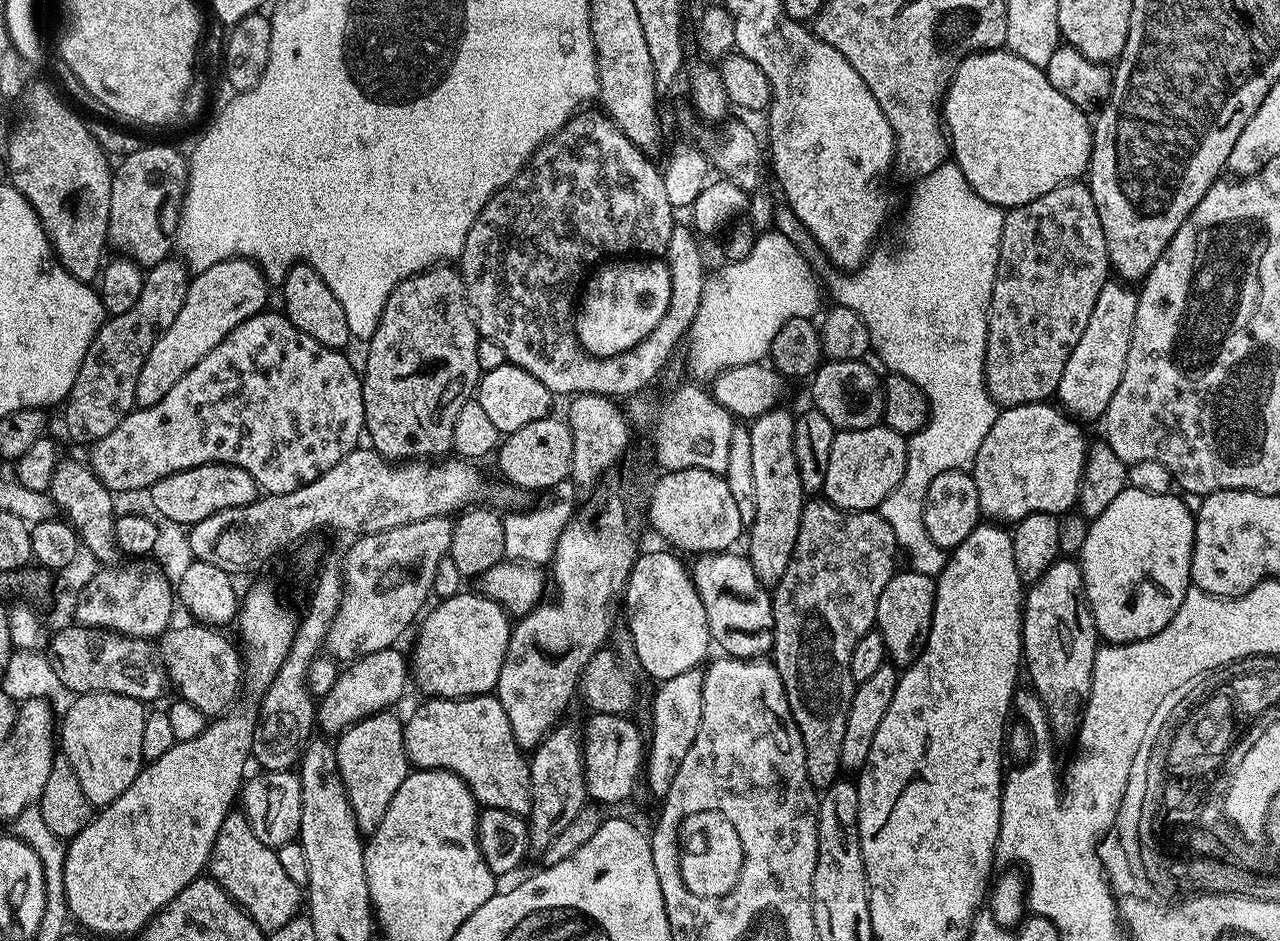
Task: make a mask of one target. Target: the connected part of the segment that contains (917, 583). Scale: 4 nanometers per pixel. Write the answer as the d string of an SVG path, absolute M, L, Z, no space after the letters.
M924 570L897 571L886 582L882 598L878 598L875 627L884 639L887 659L896 666L907 666L916 659L917 648L923 645L928 627L932 624L932 611L936 605L936 581Z

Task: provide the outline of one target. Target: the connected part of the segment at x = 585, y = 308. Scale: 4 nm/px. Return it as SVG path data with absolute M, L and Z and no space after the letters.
M624 258L609 264L612 264L609 268L601 267L595 273L597 276L587 281L578 300L578 343L594 357L620 355L645 340L650 330L662 322L670 302L670 274L663 259L645 262L640 258Z

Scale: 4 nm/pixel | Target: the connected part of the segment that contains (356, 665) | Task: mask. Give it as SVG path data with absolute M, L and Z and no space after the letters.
M399 647L383 648L377 652L371 652L360 657L359 660L349 663L348 668L332 685L328 688L328 693L324 697L319 697L318 703L314 708L315 723L320 723L320 728L325 737L336 738L346 729L351 728L357 720L365 716L375 716L377 712L385 711L388 704L396 704L400 700L400 695L404 692L404 678L406 672L404 670L404 658L399 652Z

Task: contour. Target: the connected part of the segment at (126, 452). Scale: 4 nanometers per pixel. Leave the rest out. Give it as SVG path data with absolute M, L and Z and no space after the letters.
M271 310L262 311L237 325L223 342L214 346L210 350L210 354L206 354L206 358L202 358L202 362L198 362L198 366L194 366L186 375L178 378L178 382L174 382L174 386L170 386L170 394L166 394L166 398L162 398L162 402L149 408L140 408L129 412L128 417L119 426L110 430L110 434L106 434L106 438L95 441L90 448L92 451L91 472L111 493L119 494L119 492L136 492L139 488L151 489L154 482L187 468L197 468L203 464L232 464L235 468L249 472L265 493L285 495L288 492L296 491L303 484L314 482L323 472L334 467L348 452L361 443L360 432L362 436L366 428L363 386L358 372L352 369L351 362L344 355L343 351L327 348L314 342L314 338L310 338L310 334L302 334L302 330L295 328L288 321L287 316L279 313L276 315Z

